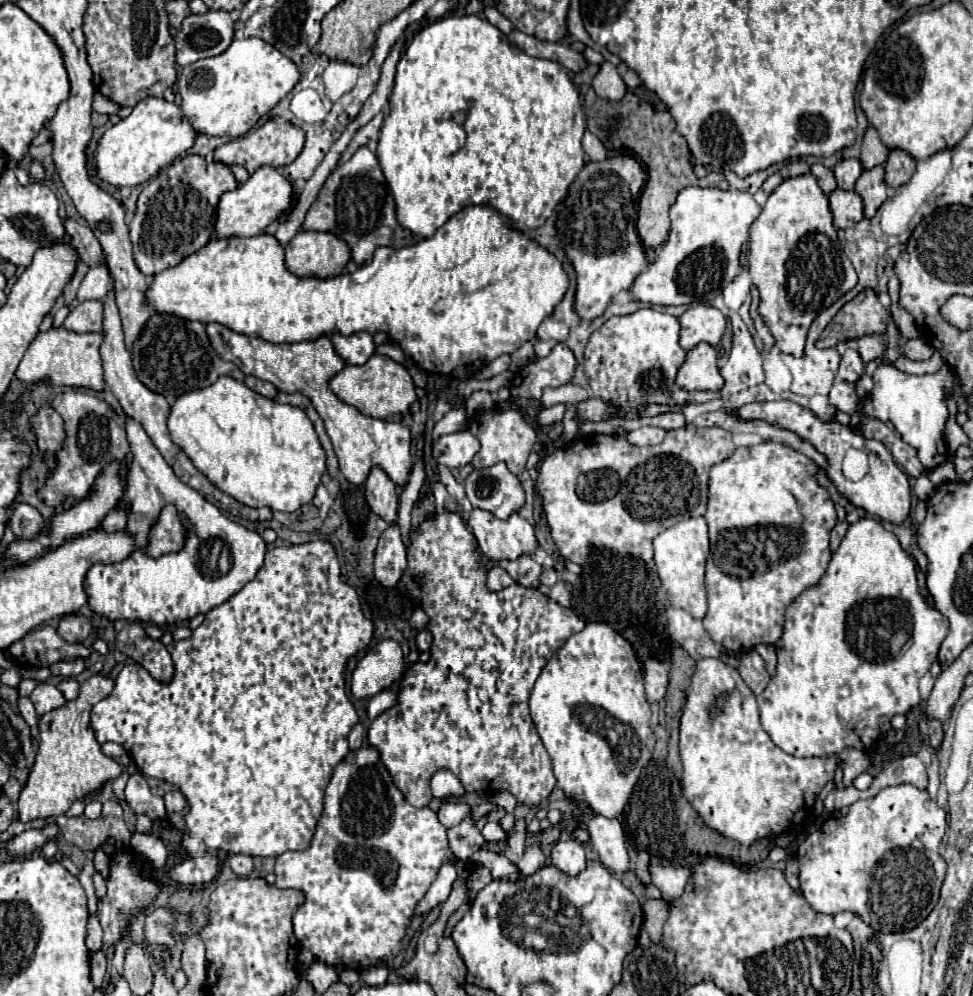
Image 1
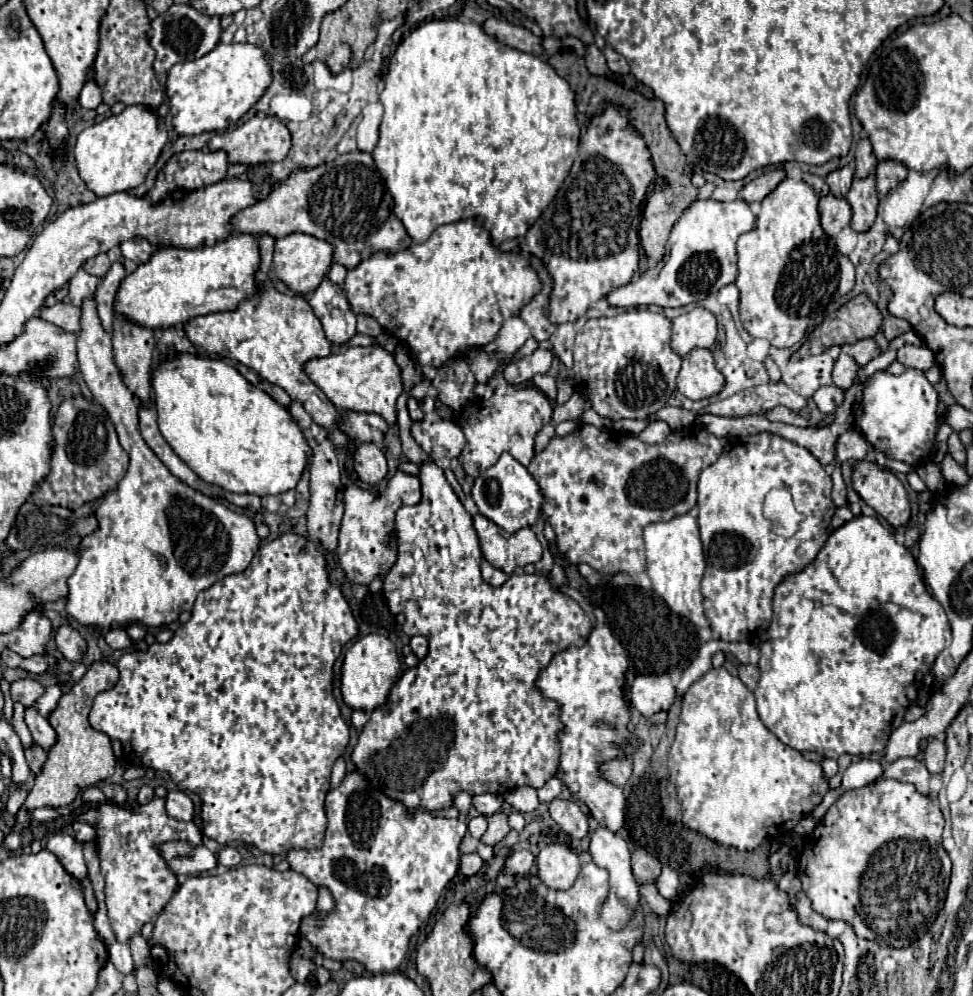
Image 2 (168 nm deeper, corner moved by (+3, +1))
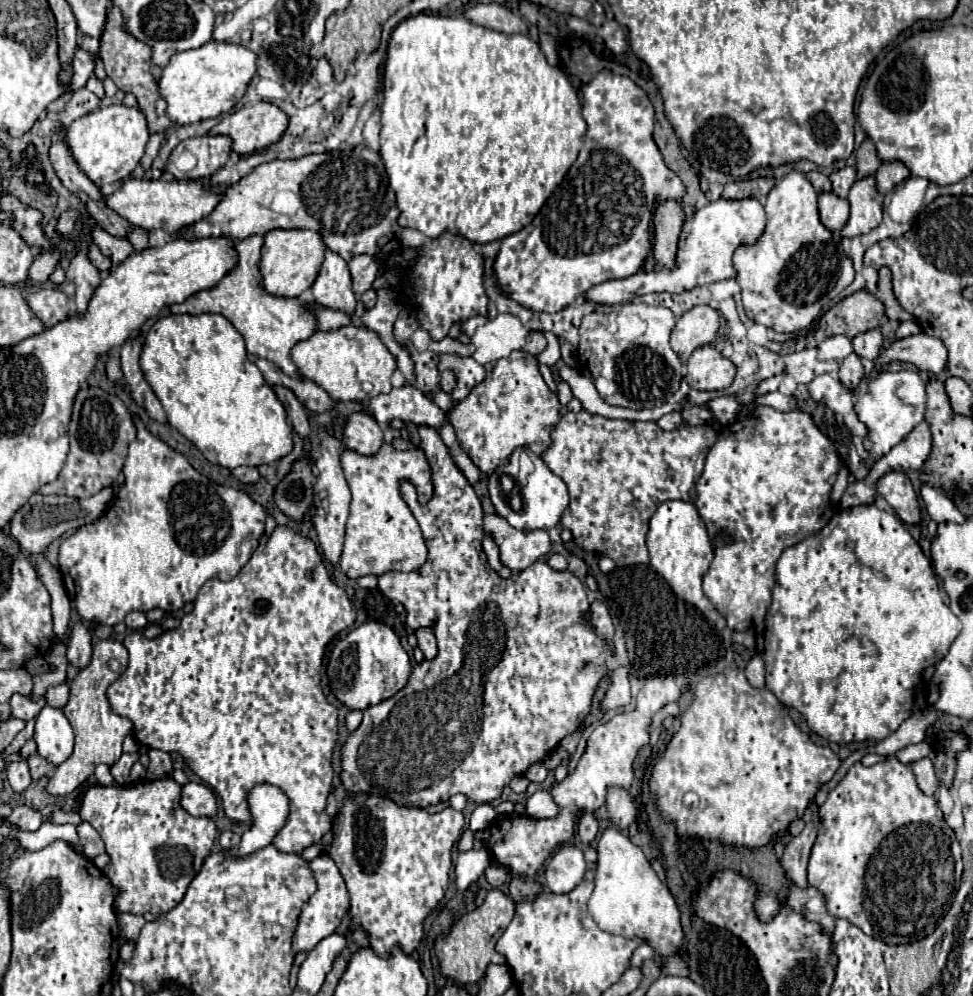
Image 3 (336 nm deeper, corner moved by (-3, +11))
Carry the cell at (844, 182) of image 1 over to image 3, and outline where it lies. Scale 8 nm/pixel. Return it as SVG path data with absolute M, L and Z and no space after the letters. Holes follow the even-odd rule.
M845 166L845 168L837 170L837 172L833 172L829 178L831 178L831 182L833 182L833 192L835 192L837 196L841 196L841 198L847 198L849 188L851 188L853 182L857 180L857 170L855 170L853 166Z

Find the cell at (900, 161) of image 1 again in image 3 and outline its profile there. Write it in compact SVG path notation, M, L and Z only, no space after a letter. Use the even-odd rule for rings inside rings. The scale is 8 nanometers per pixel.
M891 160L891 162L883 162L879 166L879 170L875 172L875 178L877 178L877 190L881 194L887 194L891 192L899 182L903 182L907 176L909 176L909 168L899 162L899 160Z

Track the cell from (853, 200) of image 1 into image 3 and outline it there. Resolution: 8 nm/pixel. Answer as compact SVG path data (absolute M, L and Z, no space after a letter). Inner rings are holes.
M825 192L819 196L819 216L831 232L839 232L849 220L849 202L835 192Z

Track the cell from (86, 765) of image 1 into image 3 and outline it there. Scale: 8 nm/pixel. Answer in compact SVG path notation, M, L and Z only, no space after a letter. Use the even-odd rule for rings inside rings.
M99 640L93 646L93 658L91 658L89 666L79 670L75 680L69 684L71 692L69 692L69 702L63 708L63 714L67 716L67 720L73 726L75 748L73 748L73 754L63 764L59 764L55 768L53 776L49 776L49 782L47 782L45 790L51 796L71 794L79 784L83 784L95 772L95 768L99 764L113 766L121 758L121 754L123 754L121 744L123 744L123 738L131 732L133 724L127 718L113 714L111 708L107 710L109 702L105 698L105 690L119 676L119 674L115 674L115 672L111 672L107 668L107 660L109 658L117 658L125 666L127 664L127 650L125 650L125 646L121 642L115 642L115 640Z

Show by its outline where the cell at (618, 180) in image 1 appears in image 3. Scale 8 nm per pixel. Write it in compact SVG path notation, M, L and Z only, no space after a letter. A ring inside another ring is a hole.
M601 70L593 82L583 86L583 118L587 122L585 144L579 152L579 158L567 172L567 178L551 194L549 204L541 208L541 214L537 214L529 226L503 240L495 260L495 274L501 290L505 290L509 298L529 310L559 312L569 306L579 296L579 292L585 294L589 288L601 282L627 278L641 270L651 250L649 224L657 202L663 198L679 200L685 194L681 178L663 162L663 156L653 140L653 106L645 90L641 90L631 78Z

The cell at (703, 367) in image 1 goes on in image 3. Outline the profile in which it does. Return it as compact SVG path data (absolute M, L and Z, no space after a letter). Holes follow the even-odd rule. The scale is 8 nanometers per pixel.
M711 344L695 348L691 358L687 360L685 380L695 390L723 390L731 386L733 378L733 362L723 358Z

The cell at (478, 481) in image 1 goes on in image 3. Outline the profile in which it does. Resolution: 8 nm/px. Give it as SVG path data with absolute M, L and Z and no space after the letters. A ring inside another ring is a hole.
M527 450L527 454L529 454L531 462L535 464L535 470L527 476L527 484L523 484L523 486L515 484L515 492L519 492L519 498L511 498L511 494L507 494L507 496L501 494L501 478L503 476L517 478L517 472L519 472L517 452L509 458L509 464L499 466L493 474L489 474L489 496L491 496L491 502L493 502L495 510L497 510L497 514L503 516L513 528L517 528L517 530L537 530L537 528L549 530L549 528L553 528L559 522L565 506L569 504L567 486L565 486L565 482L559 476L555 476L545 466L545 462L541 460L541 456L537 456L537 454L529 452L529 450Z

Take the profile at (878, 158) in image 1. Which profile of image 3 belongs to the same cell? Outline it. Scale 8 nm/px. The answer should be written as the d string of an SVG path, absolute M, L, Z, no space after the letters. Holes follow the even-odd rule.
M865 138L857 150L857 178L865 178L869 174L875 174L879 166L881 166L881 160L877 156L875 144L871 142L871 138Z

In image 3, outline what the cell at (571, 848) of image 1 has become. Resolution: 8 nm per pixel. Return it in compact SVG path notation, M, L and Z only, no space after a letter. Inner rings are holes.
M563 844L555 850L547 864L545 882L551 892L565 894L571 892L583 880L583 874L585 874L583 852L573 844Z

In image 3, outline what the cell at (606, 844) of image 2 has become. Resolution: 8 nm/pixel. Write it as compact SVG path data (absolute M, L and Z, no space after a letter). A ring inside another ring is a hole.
M607 828L597 838L597 852L595 890L589 898L589 914L593 920L601 930L609 930L611 934L645 938L657 954L677 954L683 944L677 904L667 886L653 872L641 848L635 846L619 828Z

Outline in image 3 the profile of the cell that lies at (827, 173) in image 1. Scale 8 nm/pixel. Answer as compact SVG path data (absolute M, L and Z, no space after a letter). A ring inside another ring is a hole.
M807 172L807 180L813 184L813 188L815 188L815 192L831 192L831 182L829 182L829 178L825 176L825 174L821 174L821 172Z

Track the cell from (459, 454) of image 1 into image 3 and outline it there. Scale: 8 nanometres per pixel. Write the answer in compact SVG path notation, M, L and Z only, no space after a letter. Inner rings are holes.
M413 386L393 388L389 394L379 394L367 400L367 414L371 414L381 426L399 418L403 422L413 422L417 426L429 426L439 430L449 424L449 414L441 410L433 400L421 394Z

